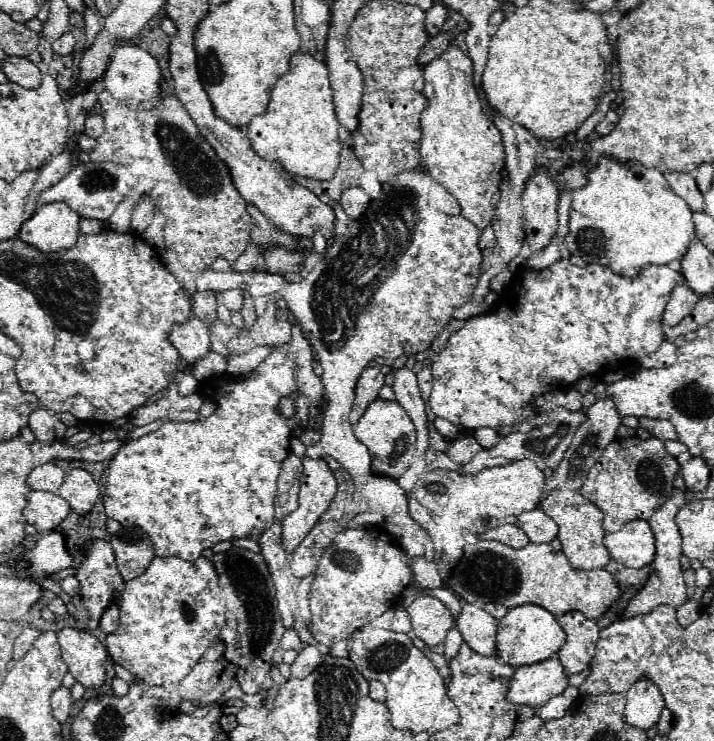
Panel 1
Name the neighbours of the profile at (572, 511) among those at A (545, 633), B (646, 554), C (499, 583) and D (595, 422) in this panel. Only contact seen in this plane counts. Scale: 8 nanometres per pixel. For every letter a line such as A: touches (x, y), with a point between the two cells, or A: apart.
A: apart
B: touches (605, 546)
C: touches (578, 567)
D: touches (565, 489)

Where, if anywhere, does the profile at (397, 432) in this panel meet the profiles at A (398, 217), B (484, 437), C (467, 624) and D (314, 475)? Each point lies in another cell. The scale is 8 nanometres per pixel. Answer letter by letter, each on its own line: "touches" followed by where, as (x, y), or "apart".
A: touches (370, 456)
B: apart
C: apart
D: apart

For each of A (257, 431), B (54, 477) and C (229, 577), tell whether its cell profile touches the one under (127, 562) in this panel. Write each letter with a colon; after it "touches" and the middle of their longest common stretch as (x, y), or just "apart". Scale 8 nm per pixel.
A: touches (145, 533)
B: apart
C: apart

